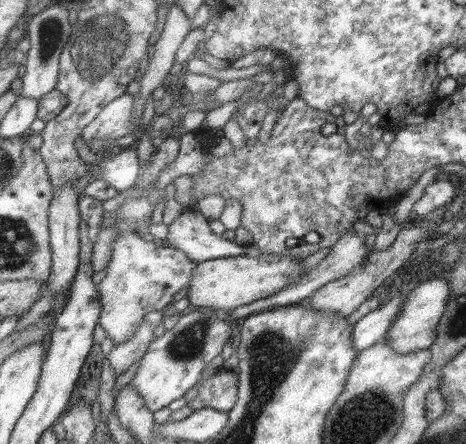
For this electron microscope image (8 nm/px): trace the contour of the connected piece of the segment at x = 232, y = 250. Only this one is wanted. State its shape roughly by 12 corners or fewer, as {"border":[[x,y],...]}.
{"border":[[184,209],[167,227],[169,248],[193,263],[246,254],[214,235],[208,220]]}

